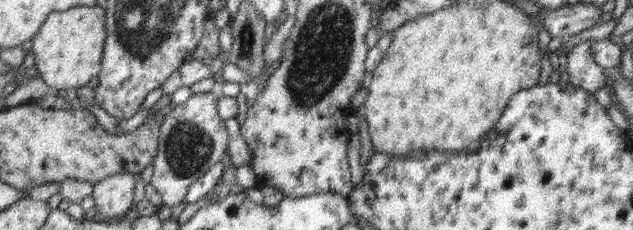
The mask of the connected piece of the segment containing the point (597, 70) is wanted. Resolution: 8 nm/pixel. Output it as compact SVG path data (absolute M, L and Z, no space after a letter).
M592 40L581 42L566 55L567 73L570 76L568 86L578 87L594 93L609 84L607 71L600 67L592 57Z

